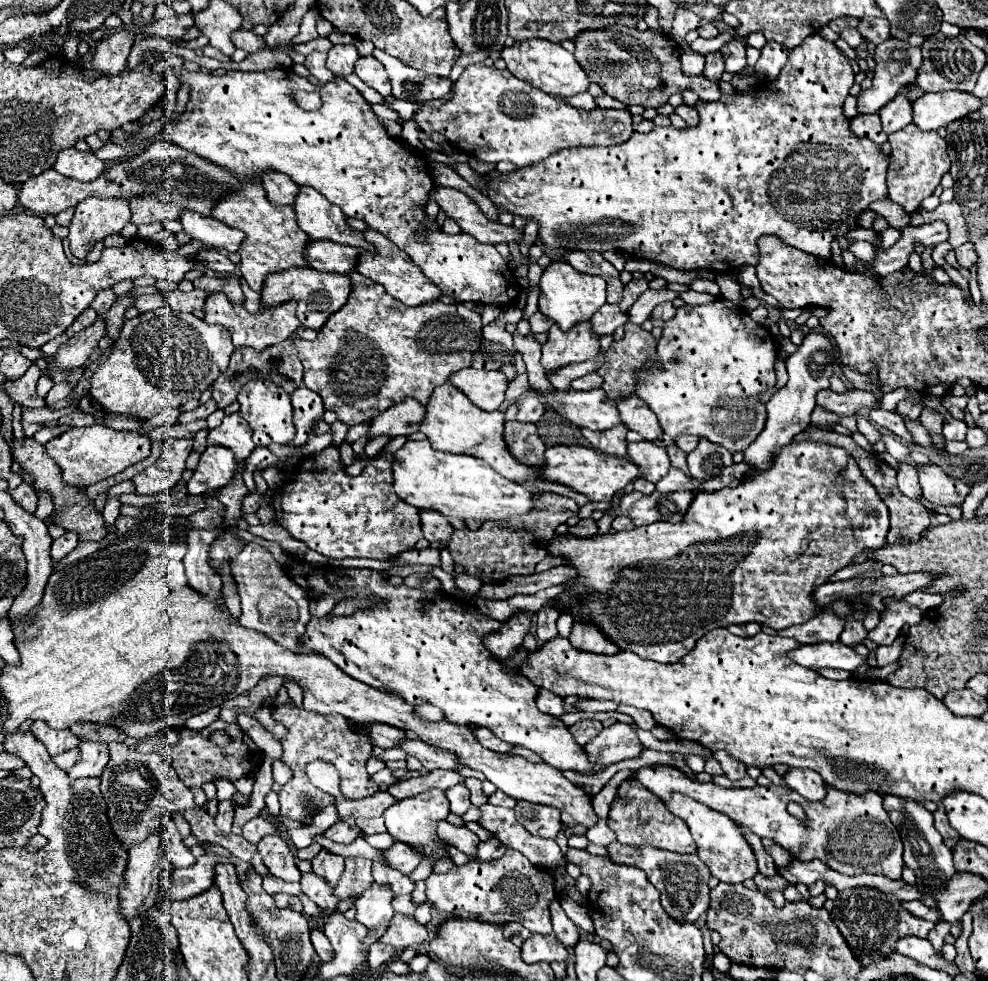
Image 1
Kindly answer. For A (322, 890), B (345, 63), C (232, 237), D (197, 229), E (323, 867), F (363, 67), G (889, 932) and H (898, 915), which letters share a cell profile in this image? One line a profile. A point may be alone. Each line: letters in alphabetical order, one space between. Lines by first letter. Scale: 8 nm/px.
A
B
C D
E
F
G H

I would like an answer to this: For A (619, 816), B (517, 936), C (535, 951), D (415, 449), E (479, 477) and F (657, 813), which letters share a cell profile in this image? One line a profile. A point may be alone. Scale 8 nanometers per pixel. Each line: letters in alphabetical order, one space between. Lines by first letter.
A F
B
C
D E

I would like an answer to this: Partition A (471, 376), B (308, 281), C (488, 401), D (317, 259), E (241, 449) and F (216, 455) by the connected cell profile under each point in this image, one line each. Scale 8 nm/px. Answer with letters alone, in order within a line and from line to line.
A C
B
D
E
F

